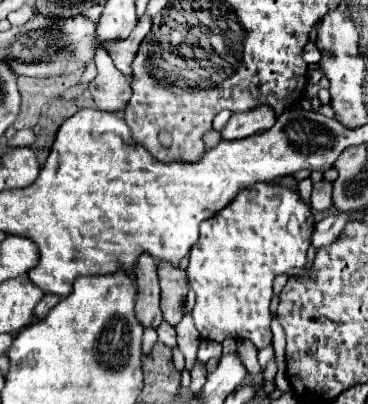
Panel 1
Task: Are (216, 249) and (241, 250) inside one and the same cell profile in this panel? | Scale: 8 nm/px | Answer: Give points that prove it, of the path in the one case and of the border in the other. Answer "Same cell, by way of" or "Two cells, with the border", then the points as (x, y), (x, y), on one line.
Same cell, by way of (229, 256)

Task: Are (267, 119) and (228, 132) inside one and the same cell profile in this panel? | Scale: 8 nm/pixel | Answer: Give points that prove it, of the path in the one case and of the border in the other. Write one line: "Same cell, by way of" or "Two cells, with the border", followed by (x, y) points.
Same cell, by way of (236, 134)

